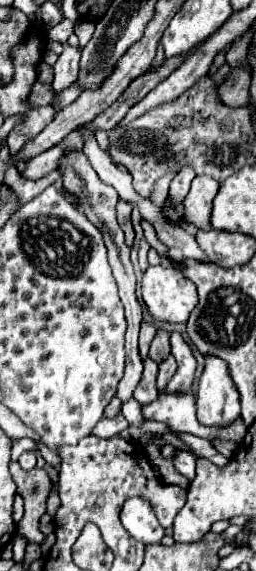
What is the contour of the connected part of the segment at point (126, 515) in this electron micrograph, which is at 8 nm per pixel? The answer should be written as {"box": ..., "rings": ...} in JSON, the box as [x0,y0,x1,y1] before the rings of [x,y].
{"box":[121,497,165,545],"rings":[[[131,497],[125,501],[121,511],[121,523],[137,541],[145,545],[159,543],[165,535],[151,503],[143,497]]]}

